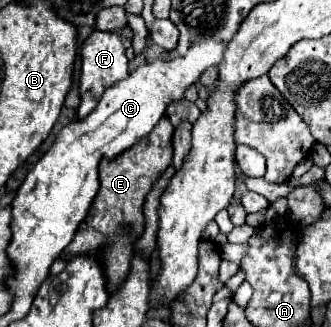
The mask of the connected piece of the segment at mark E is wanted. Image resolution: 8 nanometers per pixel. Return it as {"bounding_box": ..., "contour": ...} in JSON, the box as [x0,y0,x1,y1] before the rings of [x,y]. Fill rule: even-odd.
{"bounding_box":[62,115,174,293],"contour":[[[164,115],[158,121],[158,125],[146,137],[142,137],[136,145],[132,145],[130,149],[126,149],[124,153],[120,153],[114,159],[102,159],[102,163],[100,163],[100,191],[90,207],[86,221],[80,223],[72,243],[62,253],[62,257],[72,259],[76,255],[100,251],[100,257],[106,267],[110,293],[114,293],[114,289],[118,291],[118,287],[126,281],[126,277],[130,273],[134,241],[144,231],[142,205],[144,205],[148,191],[156,183],[156,179],[172,163],[172,155],[174,155],[172,153],[174,149],[170,147],[172,135],[174,135],[174,127],[168,121],[168,115]],[[124,225],[130,225],[132,229],[126,231]]]}

